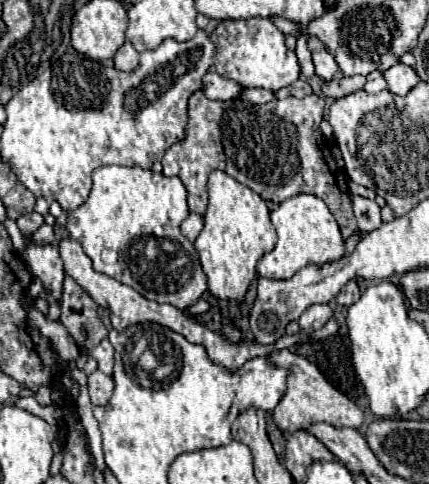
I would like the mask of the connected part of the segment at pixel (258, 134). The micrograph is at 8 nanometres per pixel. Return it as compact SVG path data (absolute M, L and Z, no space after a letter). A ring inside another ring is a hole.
M202 91L188 99L186 139L174 143L164 153L164 175L178 175L188 189L188 207L192 213L204 213L208 195L206 181L216 167L256 191L262 199L282 203L300 193L320 197L336 217L344 237L350 237L358 225L350 205L346 173L336 167L330 145L320 131L324 99L318 95L274 99L272 103L252 105L240 99L210 101Z

